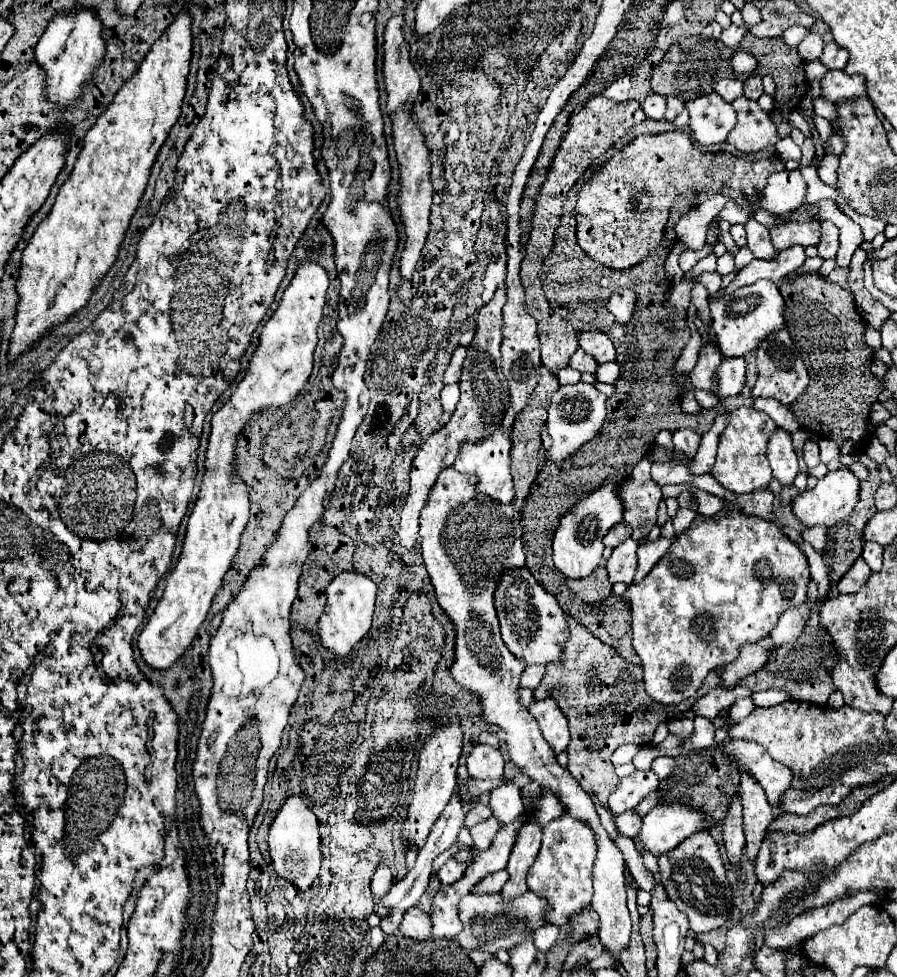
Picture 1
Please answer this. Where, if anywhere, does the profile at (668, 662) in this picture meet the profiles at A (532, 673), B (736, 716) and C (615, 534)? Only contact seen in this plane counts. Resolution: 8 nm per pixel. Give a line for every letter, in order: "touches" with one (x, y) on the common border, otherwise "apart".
A: apart
B: apart
C: apart

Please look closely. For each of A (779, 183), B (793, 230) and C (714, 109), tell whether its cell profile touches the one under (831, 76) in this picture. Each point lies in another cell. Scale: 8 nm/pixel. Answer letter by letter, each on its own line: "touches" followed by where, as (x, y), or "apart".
A: apart
B: apart
C: apart

